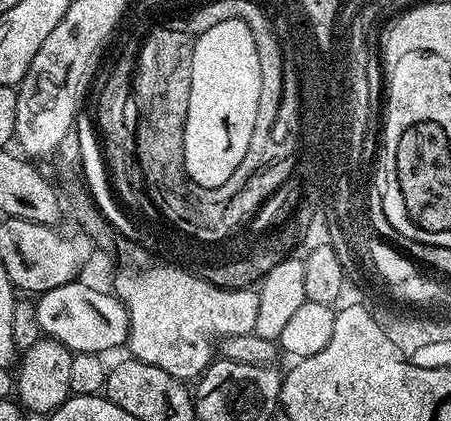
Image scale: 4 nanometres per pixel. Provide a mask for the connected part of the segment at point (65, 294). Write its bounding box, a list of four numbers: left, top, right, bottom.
[33,279,130,355]

